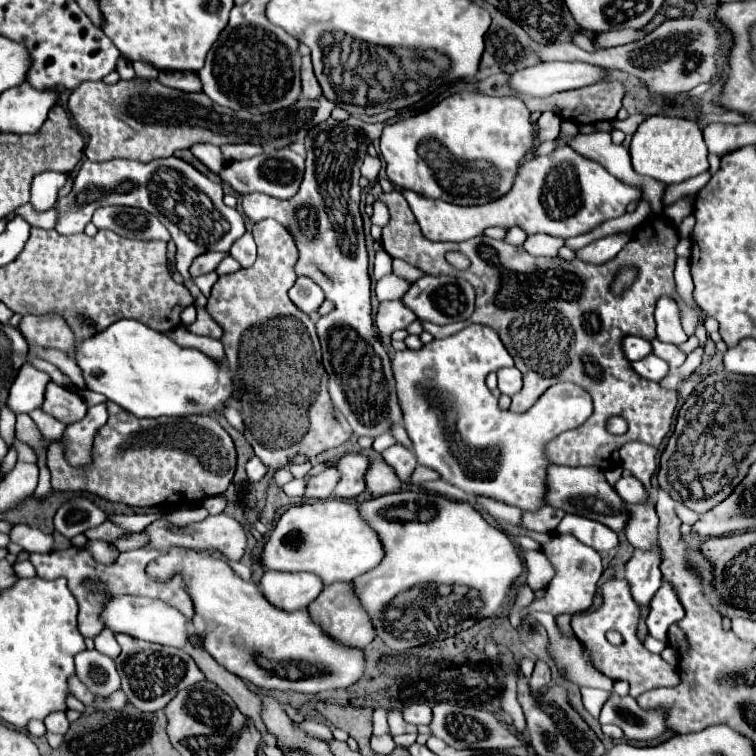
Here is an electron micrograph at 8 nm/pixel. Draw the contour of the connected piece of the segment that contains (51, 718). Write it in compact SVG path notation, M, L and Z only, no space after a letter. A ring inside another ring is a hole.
M55 712L55 714L49 714L45 718L45 728L47 732L55 732L55 734L65 734L69 730L69 722L65 718L65 712Z

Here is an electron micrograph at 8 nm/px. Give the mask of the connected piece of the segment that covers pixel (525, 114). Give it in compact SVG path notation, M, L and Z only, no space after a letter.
M461 90L417 116L385 126L379 148L387 164L387 176L397 188L407 188L425 198L459 206L479 206L489 204L509 192L521 160L535 146L535 134L537 128L531 122L531 112L519 96L497 98L483 92Z

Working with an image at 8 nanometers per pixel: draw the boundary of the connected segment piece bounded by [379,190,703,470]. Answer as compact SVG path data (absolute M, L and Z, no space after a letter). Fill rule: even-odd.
M393 190L389 194L383 192L383 194L379 194L379 200L383 204L387 204L387 208L389 208L389 222L383 226L381 244L383 244L383 250L391 258L401 258L425 274L461 276L461 278L469 280L477 292L477 306L475 306L475 314L471 318L442 326L431 324L431 322L421 322L423 330L431 332L433 338L447 338L449 334L455 334L472 323L485 324L485 326L491 326L493 330L497 330L503 346L515 360L515 368L519 368L523 374L523 388L513 396L513 402L511 402L513 412L525 412L527 408L531 408L537 402L537 398L549 386L553 386L557 382L575 382L591 394L595 410L589 416L589 420L583 426L579 426L577 430L569 430L569 432L557 436L555 440L551 440L551 448L547 448L547 456L553 464L597 466L601 470L609 470L609 468L619 466L619 462L621 462L619 448L629 440L641 440L655 448L659 448L663 444L665 436L671 430L671 422L673 422L673 414L675 414L675 406L677 406L677 392L665 390L657 382L649 382L649 380L641 378L631 368L629 360L625 358L625 354L621 350L621 340L627 334L635 334L635 336L643 338L656 337L653 314L655 302L661 296L671 296L679 304L681 320L683 320L683 328L685 328L687 336L693 336L697 324L701 322L701 316L703 316L701 310L695 310L689 304L685 304L675 290L673 268L675 268L677 256L675 256L673 248L677 246L679 236L677 236L677 230L665 218L655 216L655 218L647 220L643 226L639 226L635 230L633 240L629 240L625 244L625 248L613 260L609 260L601 266L595 266L595 264L587 264L577 258L571 262L567 262L563 258L535 258L535 256L527 254L527 250L523 246L511 246L507 242L491 240L487 236L475 236L465 242L431 242L421 234L421 228L417 226L417 220L413 218L413 212L409 210L401 192L397 192L397 190ZM451 250L457 250L469 258L471 264L467 270L457 270L445 260L445 254ZM625 266L635 268L637 278L621 294L615 294L611 290L611 284L613 284L617 272ZM611 416L621 416L627 420L627 424L629 424L627 434L615 436L615 434L607 432L605 424Z

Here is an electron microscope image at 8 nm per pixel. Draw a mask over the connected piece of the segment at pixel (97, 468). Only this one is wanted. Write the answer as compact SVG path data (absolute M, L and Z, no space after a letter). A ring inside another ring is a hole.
M107 401L109 420L97 432L89 466L69 466L65 460L65 444L53 442L47 450L47 464L51 470L51 486L59 492L89 492L111 502L123 502L127 506L159 506L177 504L181 500L205 500L219 496L227 490L235 474L235 446L223 426L211 416L187 416L187 418L135 418L121 406Z

